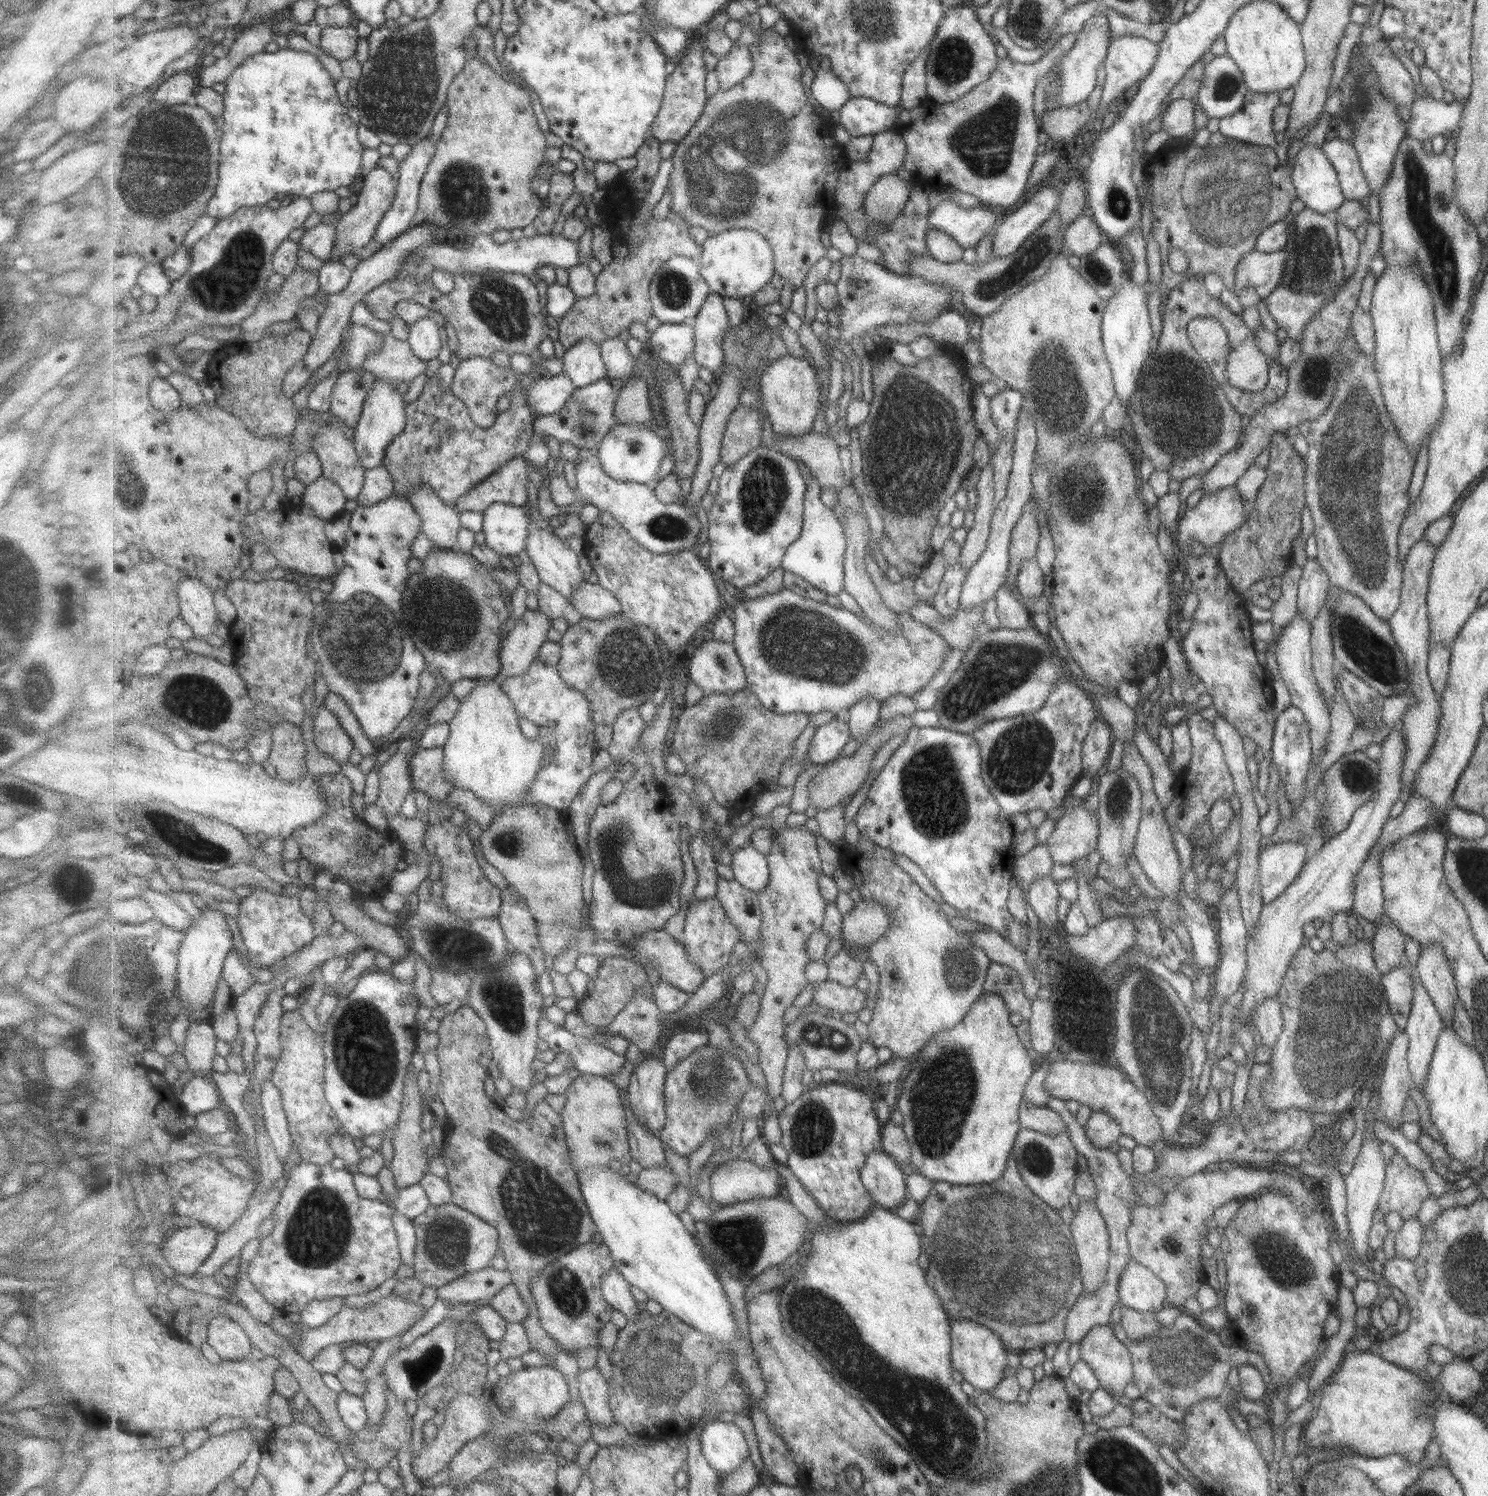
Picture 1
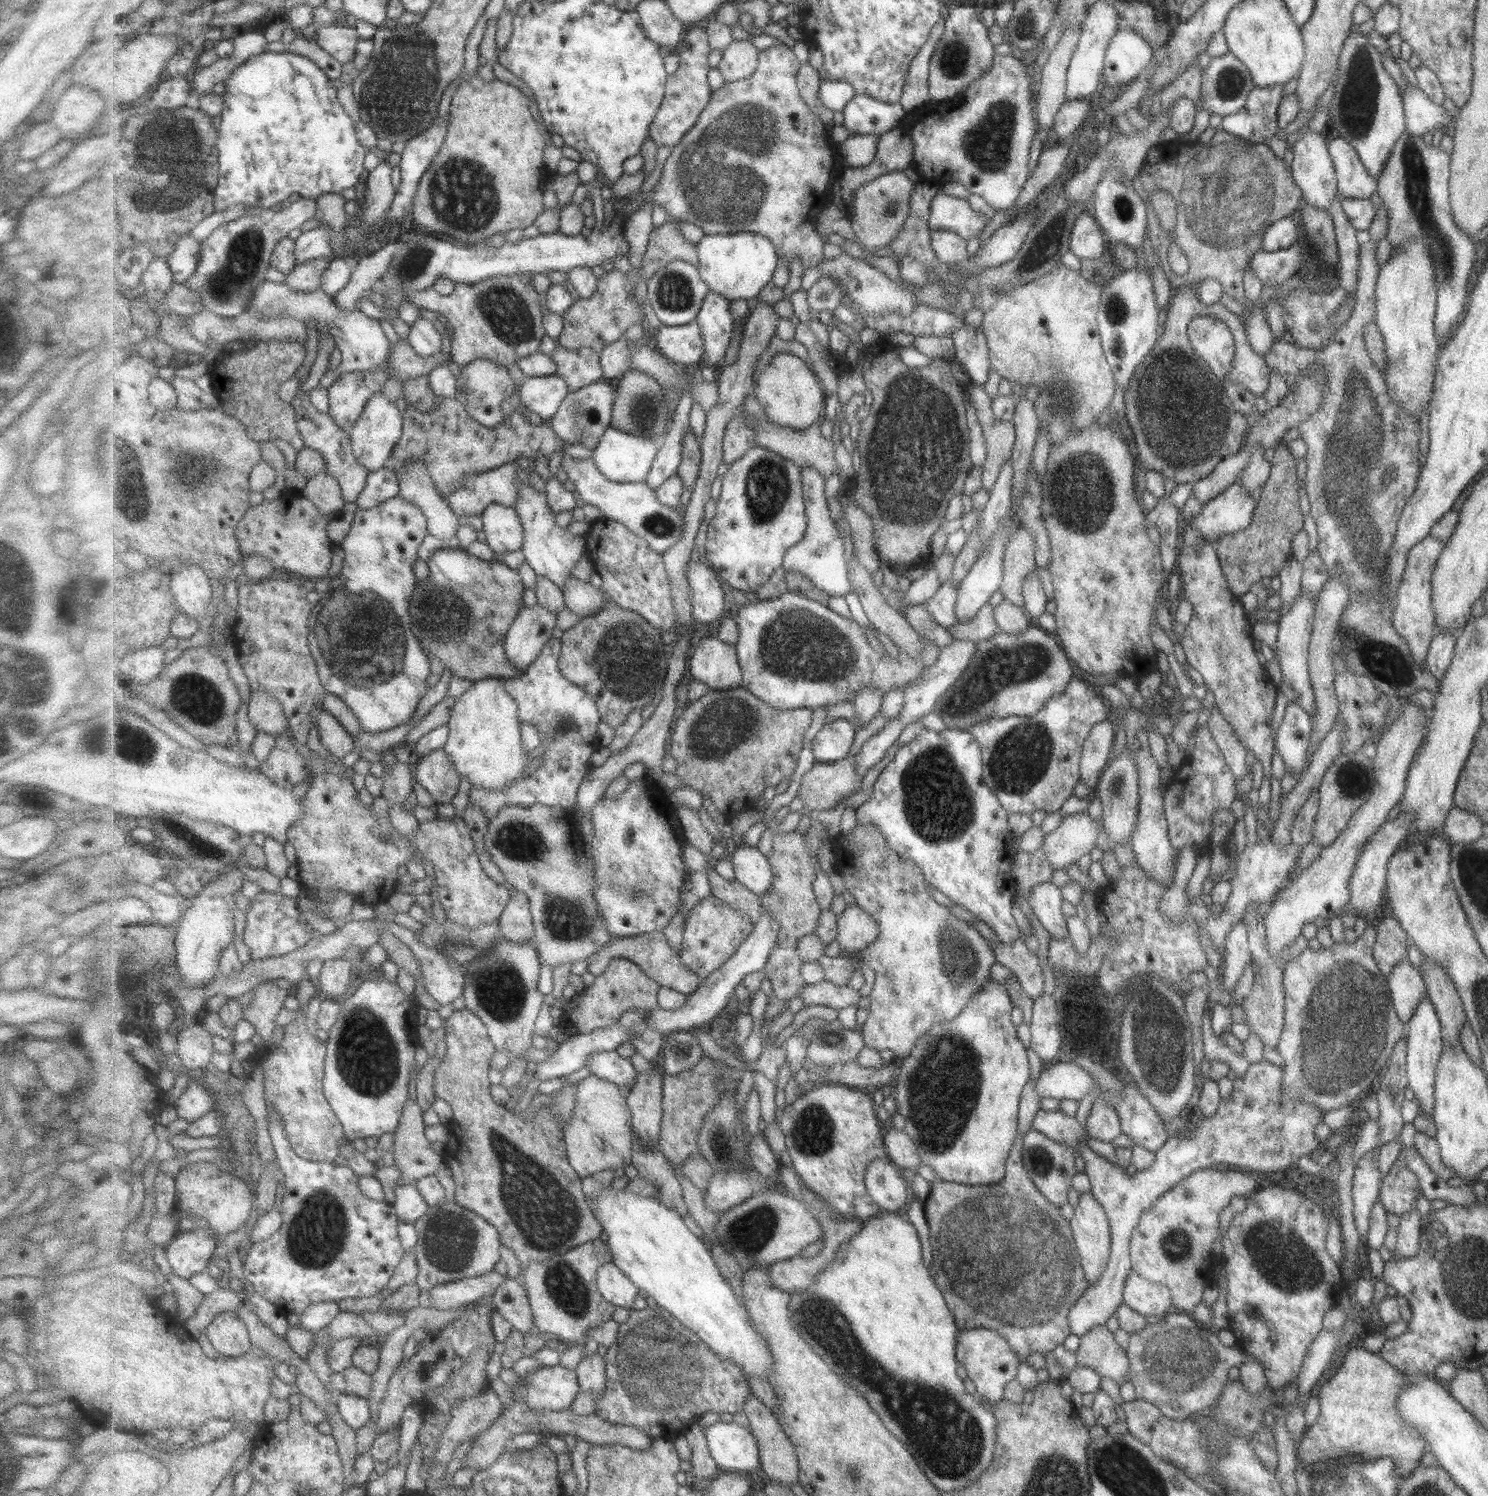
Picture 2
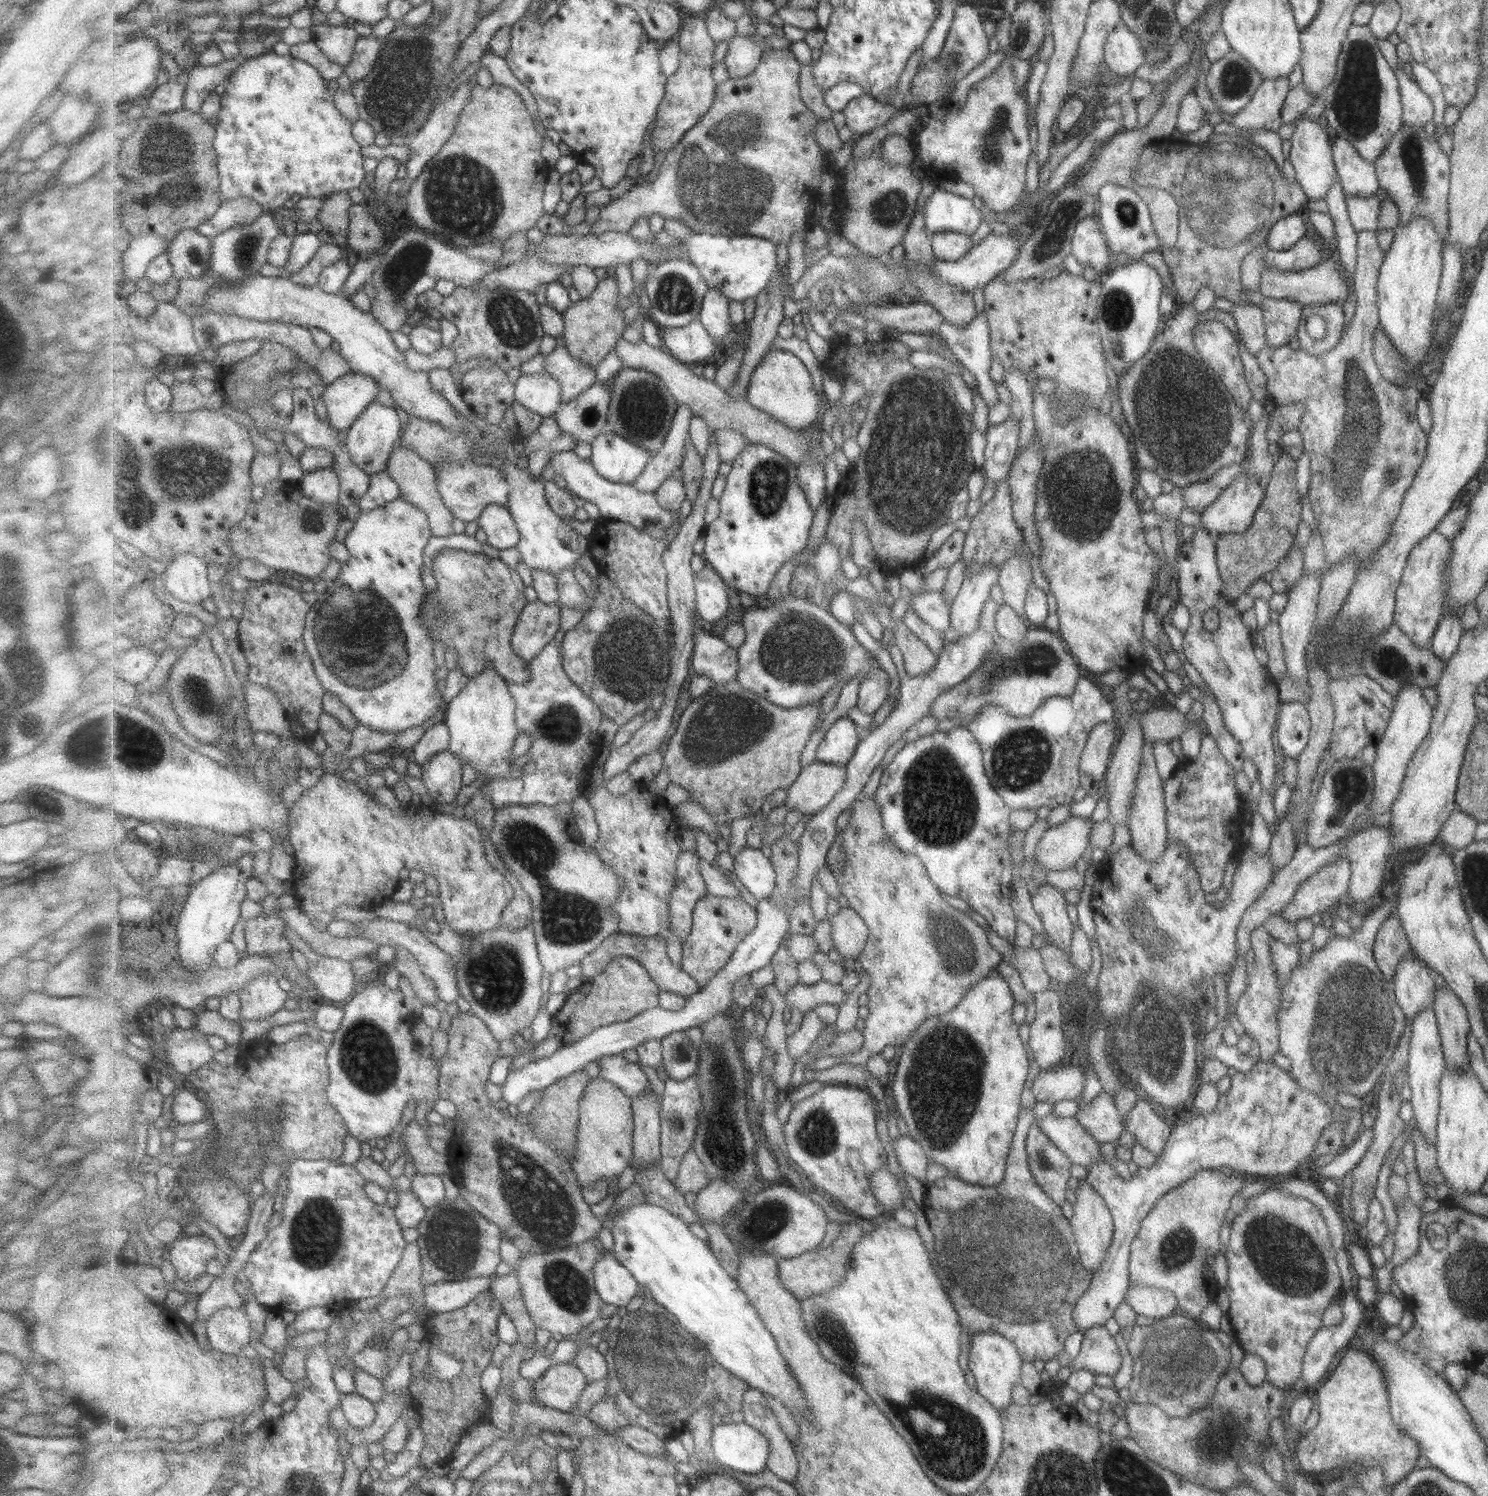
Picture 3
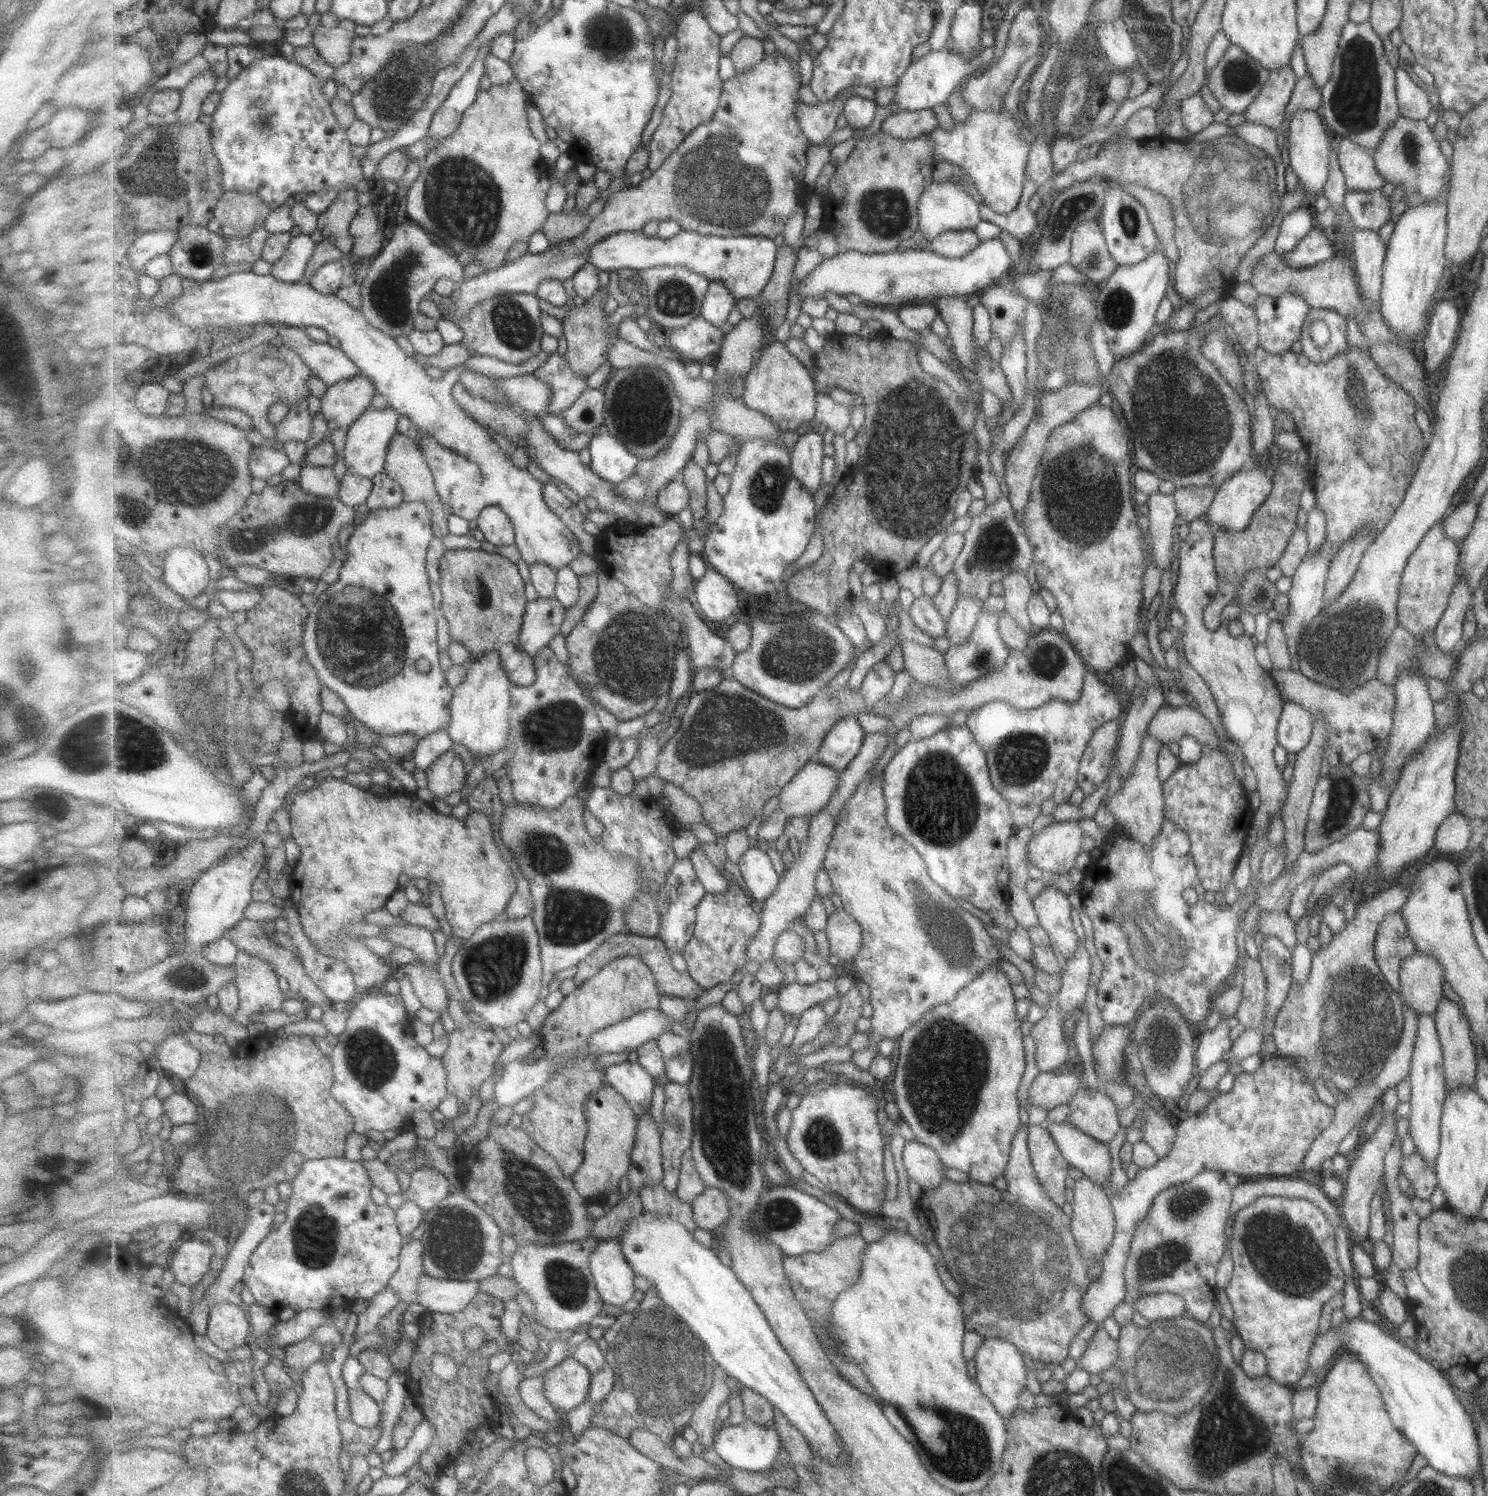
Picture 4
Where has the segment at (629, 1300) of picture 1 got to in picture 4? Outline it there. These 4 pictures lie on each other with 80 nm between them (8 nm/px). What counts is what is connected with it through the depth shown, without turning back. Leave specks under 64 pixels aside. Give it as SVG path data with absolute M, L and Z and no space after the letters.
M601 1240L591 1257L593 1281L604 1302L613 1306L627 1304L635 1294L636 1273L625 1258L619 1241Z

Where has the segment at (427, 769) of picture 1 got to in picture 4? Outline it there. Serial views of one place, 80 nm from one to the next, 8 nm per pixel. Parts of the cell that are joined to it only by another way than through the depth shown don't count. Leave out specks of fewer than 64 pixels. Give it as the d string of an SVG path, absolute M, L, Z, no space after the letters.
M453 750L443 754L425 773L427 788L437 800L447 801L449 794L459 792L466 786L465 762Z

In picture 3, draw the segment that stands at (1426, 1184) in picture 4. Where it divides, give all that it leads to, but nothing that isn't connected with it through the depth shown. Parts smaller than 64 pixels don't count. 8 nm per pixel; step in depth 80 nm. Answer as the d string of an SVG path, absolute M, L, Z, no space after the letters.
M1414 1127L1409 1129L1408 1137L1414 1146L1414 1164L1418 1178L1428 1184L1439 1184L1443 1180L1436 1165L1436 1150L1433 1144L1424 1142Z

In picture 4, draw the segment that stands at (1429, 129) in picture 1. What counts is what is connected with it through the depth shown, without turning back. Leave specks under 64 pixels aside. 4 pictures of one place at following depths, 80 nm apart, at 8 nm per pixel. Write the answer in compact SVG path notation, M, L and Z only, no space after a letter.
M1394 70L1394 89L1398 114L1411 120L1423 120L1431 111L1423 86L1414 80L1408 70Z

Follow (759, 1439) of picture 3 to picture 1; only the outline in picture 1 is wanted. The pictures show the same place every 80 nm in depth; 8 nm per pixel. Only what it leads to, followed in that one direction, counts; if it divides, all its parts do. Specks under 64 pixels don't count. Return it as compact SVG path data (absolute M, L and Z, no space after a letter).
M715 1420L707 1423L701 1438L707 1460L723 1476L729 1476L731 1472L744 1466L751 1456L745 1434L732 1422Z

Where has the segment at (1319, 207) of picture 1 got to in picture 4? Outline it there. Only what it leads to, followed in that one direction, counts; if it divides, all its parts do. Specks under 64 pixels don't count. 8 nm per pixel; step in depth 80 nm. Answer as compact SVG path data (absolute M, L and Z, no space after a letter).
M1299 109L1290 114L1286 129L1285 143L1288 148L1288 166L1297 176L1298 184L1306 192L1316 196L1321 193L1323 183L1328 175L1328 148L1330 132L1324 126L1322 118L1316 111Z

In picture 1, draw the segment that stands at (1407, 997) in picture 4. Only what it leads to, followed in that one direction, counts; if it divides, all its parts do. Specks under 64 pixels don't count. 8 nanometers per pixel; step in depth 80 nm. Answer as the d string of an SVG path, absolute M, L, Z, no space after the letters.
M1403 967L1392 968L1380 980L1385 1004L1399 1029L1406 1025L1411 1007L1412 978Z

